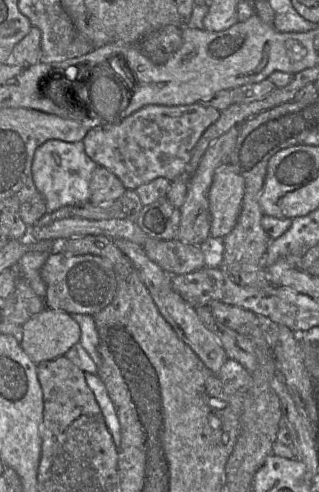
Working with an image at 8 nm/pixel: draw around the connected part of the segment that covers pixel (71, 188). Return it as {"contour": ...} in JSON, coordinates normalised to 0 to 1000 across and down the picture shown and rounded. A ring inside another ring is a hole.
{"contour":[[[163,283],[122,297],[107,311],[100,360],[144,411],[144,431],[163,433],[201,419],[279,411],[282,366],[304,339],[270,313],[257,287],[226,291]]]}

